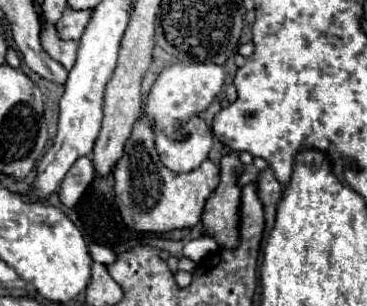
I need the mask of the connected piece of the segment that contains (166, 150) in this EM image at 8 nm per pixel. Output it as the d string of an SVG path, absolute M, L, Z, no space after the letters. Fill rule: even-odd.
M199 116L191 118L185 128L189 132L189 138L183 142L171 142L167 136L155 130L155 146L161 162L173 172L191 172L199 168L201 162L207 160L213 144L213 132Z

